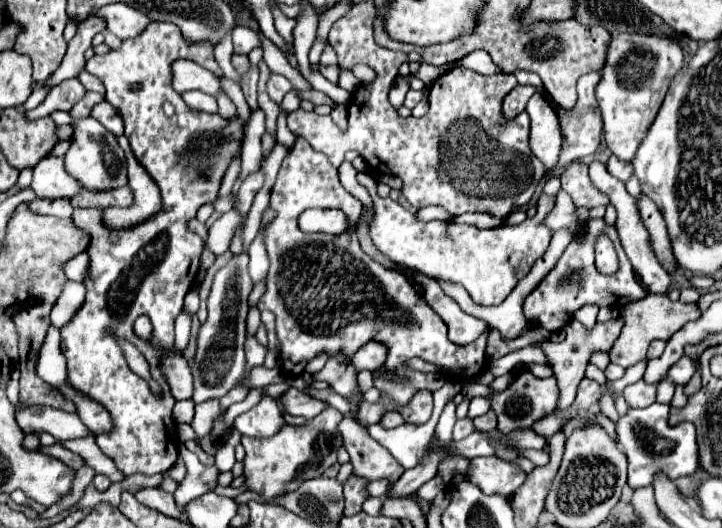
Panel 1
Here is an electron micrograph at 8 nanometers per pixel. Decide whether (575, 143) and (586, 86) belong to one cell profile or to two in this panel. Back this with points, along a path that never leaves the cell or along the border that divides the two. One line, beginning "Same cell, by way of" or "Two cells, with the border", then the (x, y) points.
Same cell, by way of (575, 118), (582, 93)

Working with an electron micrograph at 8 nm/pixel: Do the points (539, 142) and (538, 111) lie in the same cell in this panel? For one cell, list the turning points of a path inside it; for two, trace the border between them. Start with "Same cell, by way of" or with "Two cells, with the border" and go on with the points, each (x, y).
Same cell, by way of (543, 132)

